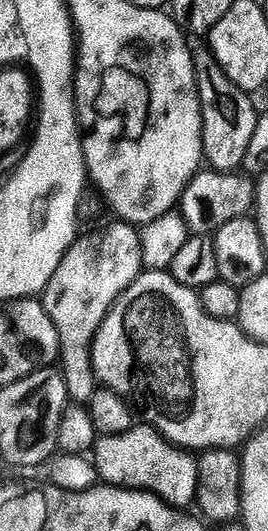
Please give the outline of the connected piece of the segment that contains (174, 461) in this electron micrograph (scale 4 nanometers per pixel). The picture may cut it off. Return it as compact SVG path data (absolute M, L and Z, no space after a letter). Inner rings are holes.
M135 425L122 435L103 435L92 450L92 462L99 480L111 487L145 491L175 509L186 509L198 498L198 460L159 435L149 425Z

